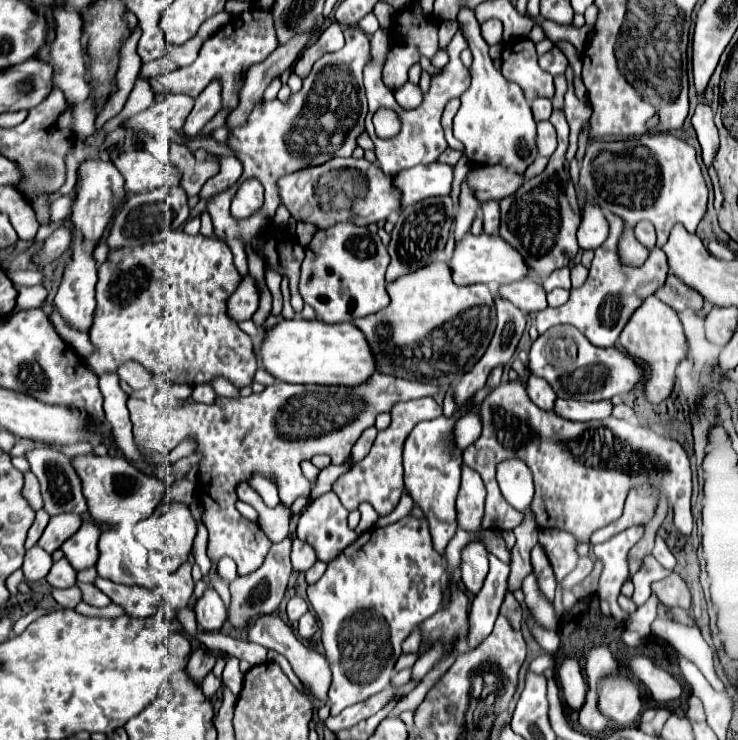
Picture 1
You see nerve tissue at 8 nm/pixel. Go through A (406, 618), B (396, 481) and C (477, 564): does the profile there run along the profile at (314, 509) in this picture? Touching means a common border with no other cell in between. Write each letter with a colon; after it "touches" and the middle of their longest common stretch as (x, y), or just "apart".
A: touches (342, 550)
B: touches (340, 500)
C: apart

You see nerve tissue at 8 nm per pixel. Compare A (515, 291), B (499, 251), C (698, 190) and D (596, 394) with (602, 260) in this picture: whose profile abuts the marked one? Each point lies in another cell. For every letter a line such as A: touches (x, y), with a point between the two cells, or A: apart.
A: touches (539, 310)
B: apart
C: touches (618, 241)
D: touches (580, 332)

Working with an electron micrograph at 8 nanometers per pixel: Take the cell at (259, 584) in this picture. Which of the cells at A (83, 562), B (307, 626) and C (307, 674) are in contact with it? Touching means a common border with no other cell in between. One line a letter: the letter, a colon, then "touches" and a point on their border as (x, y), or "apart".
A: apart
B: apart
C: touches (257, 616)

